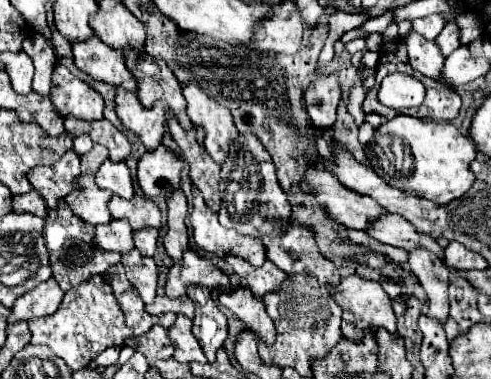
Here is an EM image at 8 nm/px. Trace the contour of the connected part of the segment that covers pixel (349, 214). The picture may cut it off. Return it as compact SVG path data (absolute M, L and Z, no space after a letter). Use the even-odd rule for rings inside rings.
M310 169L306 181L302 183L302 189L312 193L328 209L328 213L338 221L336 229L341 237L345 236L344 225L348 229L366 231L366 225L372 225L374 217L386 215L386 211L372 197L346 189L328 171Z

